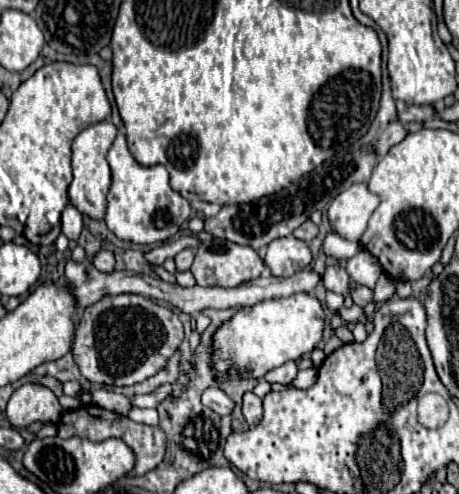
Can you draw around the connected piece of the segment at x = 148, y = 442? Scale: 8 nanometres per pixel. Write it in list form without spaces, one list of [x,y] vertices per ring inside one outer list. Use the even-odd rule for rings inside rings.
[[[82,405],[74,411],[64,411],[60,421],[58,421],[58,437],[62,439],[70,439],[70,437],[84,437],[90,441],[104,441],[110,437],[120,437],[122,441],[126,441],[126,445],[134,451],[136,455],[136,465],[128,475],[144,475],[148,471],[152,471],[162,459],[164,459],[164,451],[166,451],[166,435],[160,427],[150,427],[144,423],[136,423],[124,415],[118,415],[114,411],[102,409],[98,405]]]

